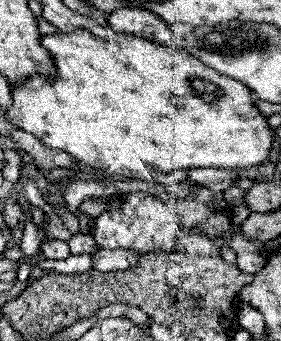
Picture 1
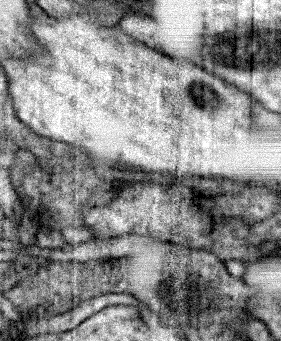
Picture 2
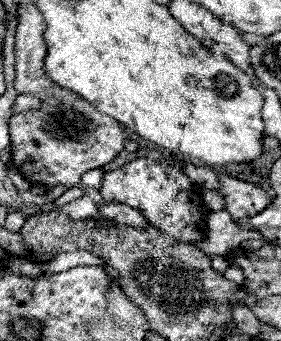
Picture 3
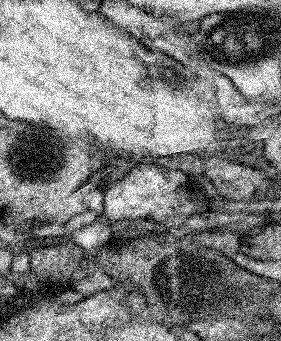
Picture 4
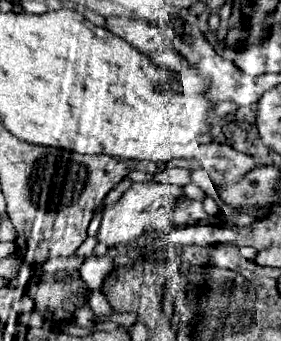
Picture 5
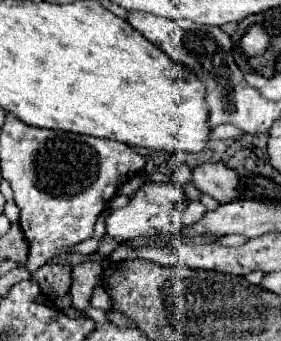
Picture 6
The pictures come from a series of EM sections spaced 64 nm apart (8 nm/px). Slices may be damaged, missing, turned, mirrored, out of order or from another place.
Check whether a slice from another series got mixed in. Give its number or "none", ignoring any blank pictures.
none

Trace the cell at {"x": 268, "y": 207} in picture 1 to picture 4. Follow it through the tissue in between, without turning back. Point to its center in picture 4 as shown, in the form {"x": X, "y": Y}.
{"x": 234, "y": 181}

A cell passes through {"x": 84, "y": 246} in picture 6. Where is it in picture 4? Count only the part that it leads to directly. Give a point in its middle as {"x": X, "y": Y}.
{"x": 49, "y": 230}

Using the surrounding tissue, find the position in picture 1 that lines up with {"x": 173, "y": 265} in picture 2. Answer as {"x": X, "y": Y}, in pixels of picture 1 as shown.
{"x": 177, "y": 275}

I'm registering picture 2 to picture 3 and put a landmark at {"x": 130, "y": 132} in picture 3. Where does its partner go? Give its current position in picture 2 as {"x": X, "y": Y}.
{"x": 117, "y": 160}

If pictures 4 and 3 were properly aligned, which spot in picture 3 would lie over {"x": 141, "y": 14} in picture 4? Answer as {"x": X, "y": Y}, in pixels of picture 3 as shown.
{"x": 212, "y": 16}

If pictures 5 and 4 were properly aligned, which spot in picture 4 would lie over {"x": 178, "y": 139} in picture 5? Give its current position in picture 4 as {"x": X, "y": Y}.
{"x": 163, "y": 125}

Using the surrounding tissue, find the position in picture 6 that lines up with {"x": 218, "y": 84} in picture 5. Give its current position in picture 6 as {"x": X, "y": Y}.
{"x": 236, "y": 109}

